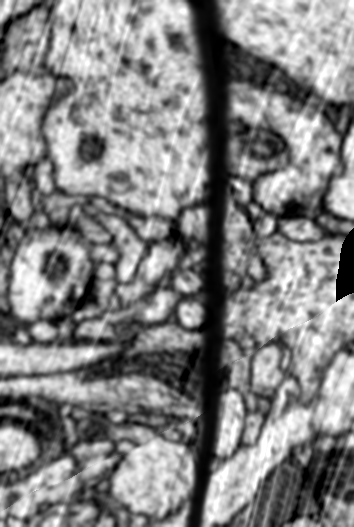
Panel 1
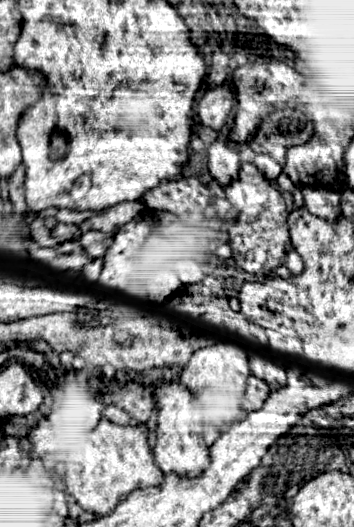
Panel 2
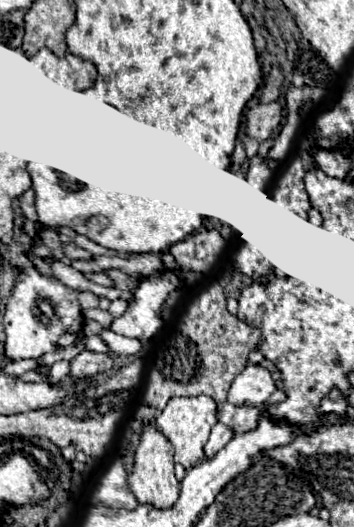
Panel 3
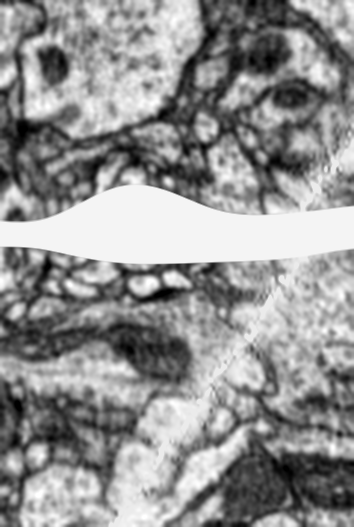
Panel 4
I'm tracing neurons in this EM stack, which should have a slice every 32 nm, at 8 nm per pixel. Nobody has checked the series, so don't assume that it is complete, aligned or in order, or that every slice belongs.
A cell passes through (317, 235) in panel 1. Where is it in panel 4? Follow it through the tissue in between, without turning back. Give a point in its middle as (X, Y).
(288, 181)

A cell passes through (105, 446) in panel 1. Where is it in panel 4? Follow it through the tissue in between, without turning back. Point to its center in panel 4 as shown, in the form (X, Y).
(39, 453)

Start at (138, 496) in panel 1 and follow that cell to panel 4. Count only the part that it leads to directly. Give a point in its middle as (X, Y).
(60, 497)

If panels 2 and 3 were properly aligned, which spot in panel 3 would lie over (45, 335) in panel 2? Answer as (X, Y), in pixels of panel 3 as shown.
(47, 430)

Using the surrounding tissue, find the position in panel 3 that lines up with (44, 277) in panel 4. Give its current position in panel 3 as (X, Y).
(82, 334)

